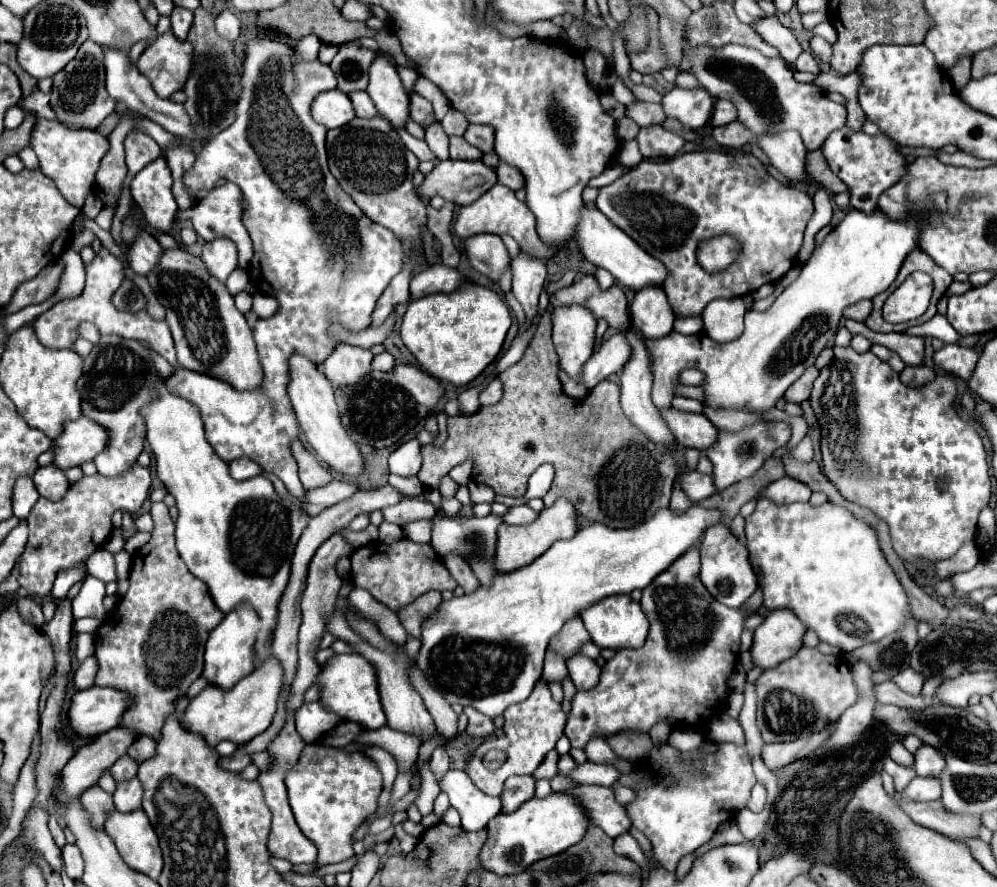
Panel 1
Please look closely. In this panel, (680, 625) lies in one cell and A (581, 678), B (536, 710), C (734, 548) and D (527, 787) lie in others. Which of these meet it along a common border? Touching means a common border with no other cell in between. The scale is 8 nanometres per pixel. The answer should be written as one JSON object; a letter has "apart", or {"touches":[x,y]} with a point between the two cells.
{"A":{"touches":[594,685]},"B":{"touches":[564,725]},"C":{"touches":[706,587]},"D":"apart"}

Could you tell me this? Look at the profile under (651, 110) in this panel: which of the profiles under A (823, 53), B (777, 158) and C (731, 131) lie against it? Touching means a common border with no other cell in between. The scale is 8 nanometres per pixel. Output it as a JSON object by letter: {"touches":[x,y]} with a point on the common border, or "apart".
{"A":"apart","B":"apart","C":"apart"}

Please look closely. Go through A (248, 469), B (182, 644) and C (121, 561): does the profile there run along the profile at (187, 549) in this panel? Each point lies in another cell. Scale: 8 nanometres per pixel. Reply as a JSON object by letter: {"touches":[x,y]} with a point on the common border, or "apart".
{"A":{"touches":[239,480]},"B":{"touches":[194,574]},"C":"apart"}

